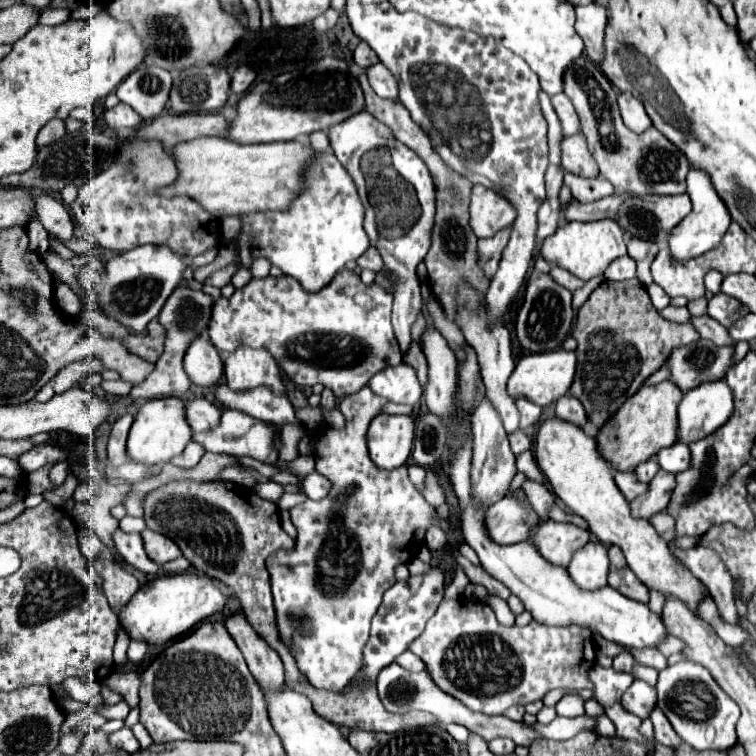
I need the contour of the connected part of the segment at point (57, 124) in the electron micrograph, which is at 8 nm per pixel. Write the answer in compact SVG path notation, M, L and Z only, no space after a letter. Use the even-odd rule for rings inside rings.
M49 120L37 136L37 146L41 148L43 144L51 144L63 136L65 136L65 122L63 120Z

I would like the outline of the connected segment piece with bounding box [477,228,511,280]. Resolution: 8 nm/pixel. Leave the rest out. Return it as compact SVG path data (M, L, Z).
M505 228L503 232L497 232L493 238L485 238L485 240L479 240L477 242L477 264L479 268L485 272L485 278L491 280L491 276L497 272L497 266L499 266L499 260L501 260L501 252L503 248L507 246L507 240L509 240L509 234L511 230Z

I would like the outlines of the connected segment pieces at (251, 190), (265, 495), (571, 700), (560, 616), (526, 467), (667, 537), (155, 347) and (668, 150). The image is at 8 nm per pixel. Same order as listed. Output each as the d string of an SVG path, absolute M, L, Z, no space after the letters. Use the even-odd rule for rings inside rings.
M197 138L177 144L171 150L177 164L177 180L171 186L159 188L159 196L189 196L199 202L215 218L241 216L261 210L283 210L291 202L291 196L301 188L301 170L313 156L313 148L299 142L269 142L269 144L237 144L225 138Z
M263 482L263 484L257 484L255 486L255 492L263 498L263 500L279 500L281 494L283 494L283 486L277 484L277 482Z
M565 694L557 706L555 706L559 716L583 716L585 714L585 700L579 694Z
M471 434L463 440L463 448L453 456L449 464L449 478L453 482L453 490L465 508L461 516L461 532L463 540L477 552L481 566L499 582L503 582L511 594L515 594L527 612L531 616L547 626L587 626L591 632L599 632L607 640L615 640L625 646L633 648L655 648L665 636L667 628L663 620L649 610L647 604L635 602L625 598L623 594L615 592L611 586L589 592L581 590L569 576L565 566L555 566L549 560L545 560L533 542L517 542L509 546L497 546L487 536L487 530L483 530L483 516L481 510L475 510L471 506L471 486L469 486L469 470L471 470Z
M530 450L516 457L516 467L518 471L522 472L527 477L527 479L535 480L539 482L539 484L547 484L547 479L539 470L533 453Z
M659 512L659 514L651 516L651 524L655 526L655 530L659 532L659 536L665 542L673 542L677 538L677 534L675 534L675 520L671 516L667 516L667 512Z
M151 322L151 332L147 328L147 334L145 336L135 336L135 334L127 334L121 338L121 342L125 342L127 350L131 350L133 354L145 358L147 362L157 362L157 358L161 356L163 352L163 340L165 340L165 330L157 324L155 328L155 322Z
M581 56L567 70L563 92L571 98L579 118L581 130L585 134L587 146L593 152L595 162L599 164L601 176L607 178L617 192L633 192L633 194L683 194L685 192L685 176L689 172L687 156L669 142L657 128L649 128L643 134L631 132L619 114L617 106L617 90L611 82L605 80L603 72L595 62ZM657 174L657 178L651 178Z

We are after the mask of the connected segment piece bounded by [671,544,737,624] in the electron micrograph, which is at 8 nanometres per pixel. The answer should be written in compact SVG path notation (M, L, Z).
M673 544L671 550L699 580L703 580L703 584L707 584L721 616L729 624L735 624L737 608L733 602L733 578L721 556L715 550L703 546L681 550Z

